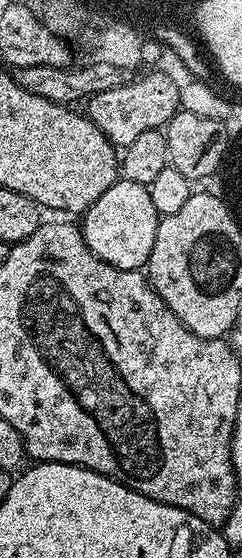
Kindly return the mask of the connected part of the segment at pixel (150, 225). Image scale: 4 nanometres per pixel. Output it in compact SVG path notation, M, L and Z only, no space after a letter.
M116 180L93 206L82 213L81 231L83 241L109 266L117 266L121 270L134 272L146 265L149 254L153 250L153 238L157 238L157 226L160 222L157 206L153 206L153 198L149 198L146 184Z

